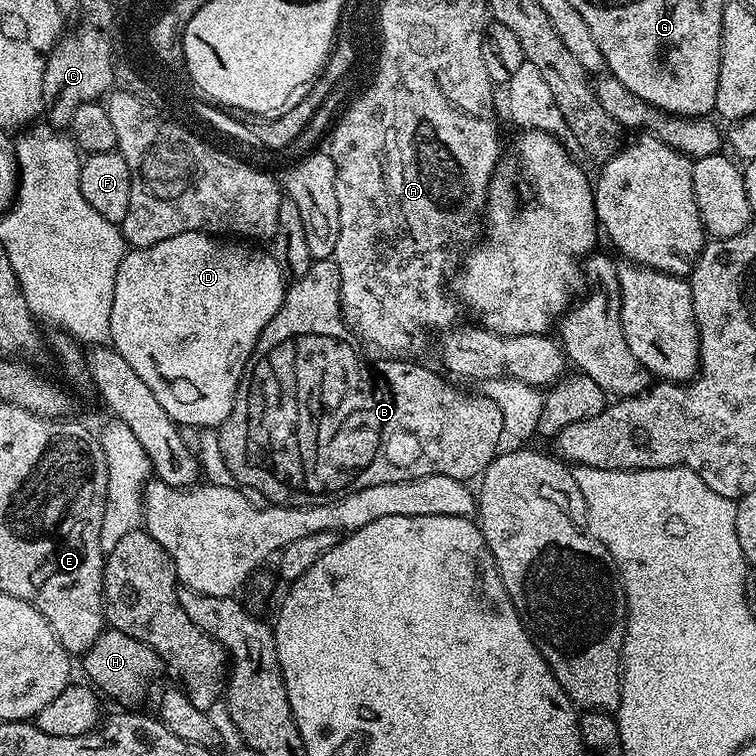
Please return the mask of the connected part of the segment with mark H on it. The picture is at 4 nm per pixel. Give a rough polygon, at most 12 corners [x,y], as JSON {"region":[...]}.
{"region":[[104,631],[83,653],[87,679],[120,706],[147,694],[160,655]]}

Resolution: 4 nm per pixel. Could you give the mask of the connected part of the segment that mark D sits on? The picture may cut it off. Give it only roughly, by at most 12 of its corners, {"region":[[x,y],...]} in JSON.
{"region":[[125,251],[110,341],[177,425],[217,428],[284,301],[271,251]]}

